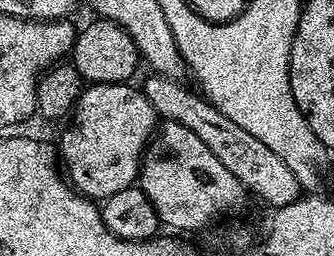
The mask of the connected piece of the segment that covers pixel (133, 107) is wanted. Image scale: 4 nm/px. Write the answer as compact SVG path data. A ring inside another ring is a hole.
M133 83L83 87L72 119L62 132L62 152L60 148L60 160L74 191L95 202L105 202L109 196L118 196L120 190L131 187L139 179L146 145L159 120L152 102Z

